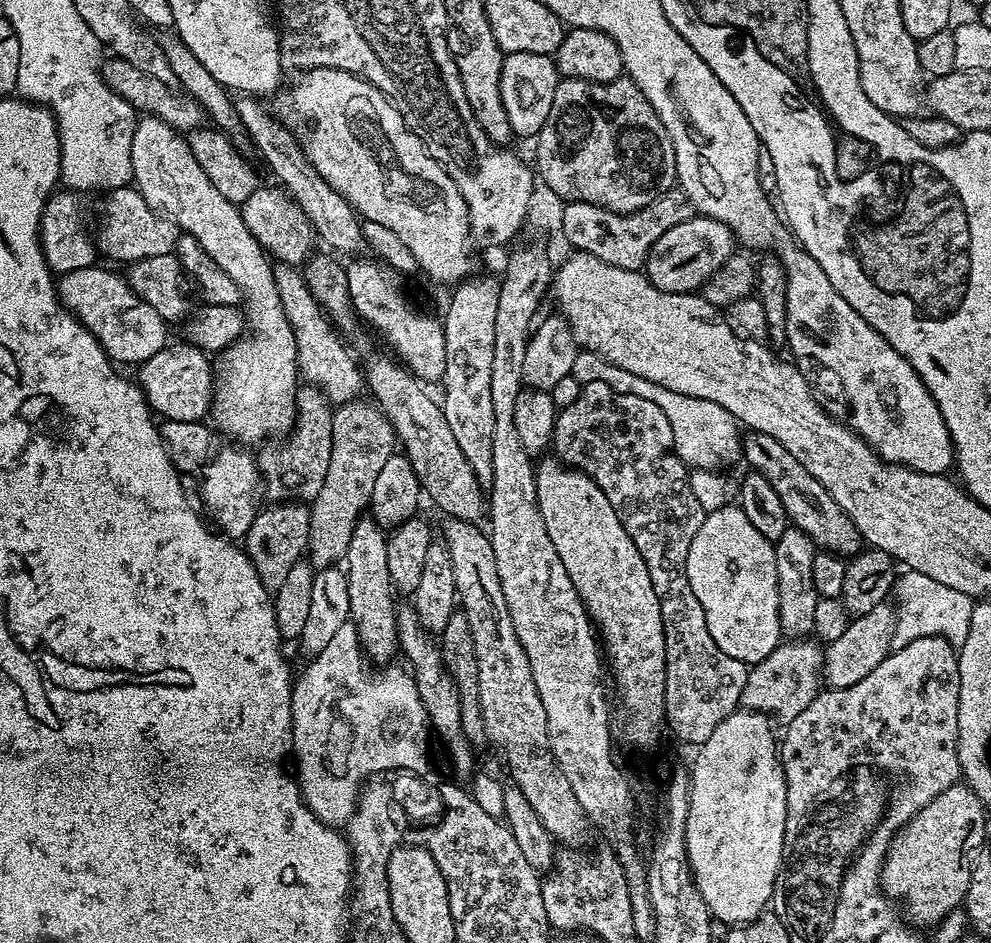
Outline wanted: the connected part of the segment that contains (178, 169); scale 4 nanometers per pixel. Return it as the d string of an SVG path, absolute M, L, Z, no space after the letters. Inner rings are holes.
M141 115L136 122L131 154L134 187L140 191L142 198L146 198L151 208L159 209L163 215L174 221L181 233L193 236L218 267L230 274L242 297L242 313L248 333L215 357L211 427L221 437L244 446L260 444L263 440L274 439L275 436L287 437L296 424L296 394L302 377L296 366L294 330L286 318L286 310L282 306L282 298L274 282L273 261L264 251L264 247L256 241L254 234L246 230L246 222L242 222L239 207L222 198L222 193L210 182L210 178L206 178L202 166L198 166L190 150L187 139L176 129L162 122L157 116Z

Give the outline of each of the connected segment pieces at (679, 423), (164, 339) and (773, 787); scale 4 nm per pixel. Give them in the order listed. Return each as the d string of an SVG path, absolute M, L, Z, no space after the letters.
M587 350L577 351L572 376L582 386L590 382L606 382L606 386L610 386L610 390L618 390L618 394L634 394L638 398L646 398L646 402L654 402L654 406L666 414L666 422L670 422L670 430L674 434L674 448L689 469L716 472L741 459L741 425L732 417L730 410L722 410L718 402L674 394L674 390L666 390L666 386L658 386L658 382L646 382L646 378L638 378L638 374L630 374L630 370L622 370L622 366L614 366L597 352Z
M100 267L63 273L58 280L60 303L86 326L86 330L90 330L90 334L94 334L109 360L117 365L145 364L169 343L169 325L160 317L158 310L154 310L154 306L146 306L146 302L134 294L121 273L119 276L116 272L107 272Z
M737 710L718 722L714 734L699 745L690 771L686 850L692 880L710 906L732 904L732 924L749 924L764 915L776 888L776 875L784 853L786 834L786 778L780 765L778 736L772 733L769 717L760 712Z

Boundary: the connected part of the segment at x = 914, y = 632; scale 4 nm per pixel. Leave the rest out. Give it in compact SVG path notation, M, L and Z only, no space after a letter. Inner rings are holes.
M909 569L901 573L893 584L896 596L897 623L893 643L900 647L922 637L938 636L948 640L953 647L960 647L970 630L970 617L973 614L973 597L953 590L926 574Z

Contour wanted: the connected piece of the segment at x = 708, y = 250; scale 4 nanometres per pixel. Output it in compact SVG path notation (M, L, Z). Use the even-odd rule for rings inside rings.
M693 215L691 220L678 222L666 230L650 250L643 266L649 282L663 292L696 292L737 251L736 237L732 229L709 216Z

